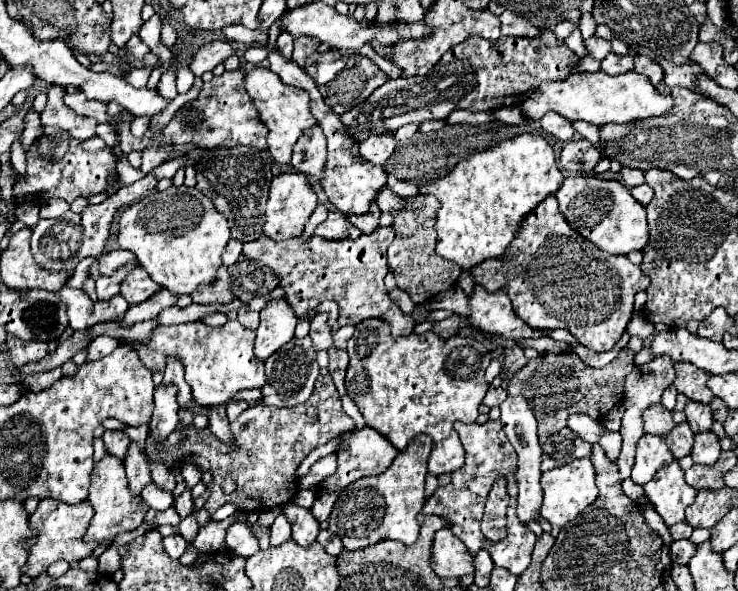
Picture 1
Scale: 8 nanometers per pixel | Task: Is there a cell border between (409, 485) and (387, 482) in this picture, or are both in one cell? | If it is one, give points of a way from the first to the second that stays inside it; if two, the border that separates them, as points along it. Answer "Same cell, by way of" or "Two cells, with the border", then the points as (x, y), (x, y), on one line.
Same cell, by way of (398, 488)

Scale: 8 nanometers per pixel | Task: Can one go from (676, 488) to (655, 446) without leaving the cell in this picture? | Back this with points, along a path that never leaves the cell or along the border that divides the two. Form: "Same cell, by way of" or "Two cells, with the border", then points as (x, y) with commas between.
Two cells, with the border (644, 486), (651, 481), (654, 474), (663, 465), (670, 463), (674, 458)

